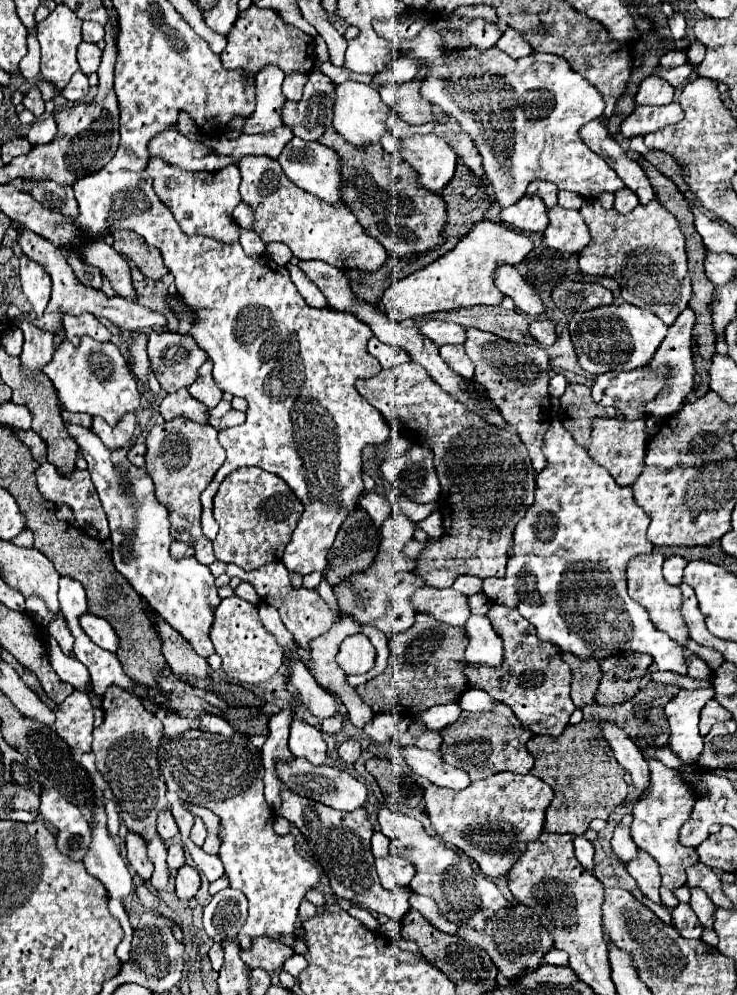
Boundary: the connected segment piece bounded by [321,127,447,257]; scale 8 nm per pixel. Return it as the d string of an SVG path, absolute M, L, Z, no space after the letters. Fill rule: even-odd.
M333 127L323 133L321 143L339 151L343 159L343 199L347 199L349 209L367 233L381 241L391 255L405 257L427 253L445 243L447 203L439 193L427 191L419 185L419 175L415 175L415 169L409 163L395 161L395 157L379 143L357 151L355 147L349 147Z

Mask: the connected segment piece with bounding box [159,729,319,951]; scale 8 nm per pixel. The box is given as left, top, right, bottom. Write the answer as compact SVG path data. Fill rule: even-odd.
M189 729L179 737L161 743L159 749L159 767L165 777L167 789L179 793L181 799L185 799L187 793L189 803L207 807L209 811L219 815L223 823L219 857L225 865L225 875L229 877L231 887L243 891L249 899L249 917L237 935L239 947L243 951L249 951L253 939L257 937L269 937L279 941L283 935L293 935L297 927L299 903L303 901L307 891L319 887L319 871L295 851L295 837L291 833L277 835L273 831L273 815L271 809L267 811L267 801L263 797L263 771L259 749L255 749L255 745L245 735L223 737L219 733L207 733L201 729Z

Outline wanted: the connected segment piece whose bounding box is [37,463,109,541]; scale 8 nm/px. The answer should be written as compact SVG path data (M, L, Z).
M43 463L39 469L37 469L37 483L39 483L39 491L41 495L45 495L49 501L59 501L59 503L65 503L73 509L73 515L75 515L75 521L79 525L79 529L83 533L87 533L89 537L93 539L99 539L99 541L107 541L109 539L109 525L107 525L107 517L105 517L105 511L101 507L101 501L99 501L99 495L97 495L97 489L91 481L91 475L89 471L81 471L81 469L73 469L71 473L61 473L53 463Z

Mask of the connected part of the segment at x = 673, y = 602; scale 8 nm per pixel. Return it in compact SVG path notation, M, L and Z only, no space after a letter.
M649 553L649 555L637 555L629 561L627 565L627 583L629 583L629 597L635 599L639 605L643 605L649 615L653 625L667 633L675 643L679 643L681 647L685 647L689 643L689 629L687 623L681 615L681 589L675 585L669 585L663 579L661 573L661 565L663 565L665 557L661 553Z

